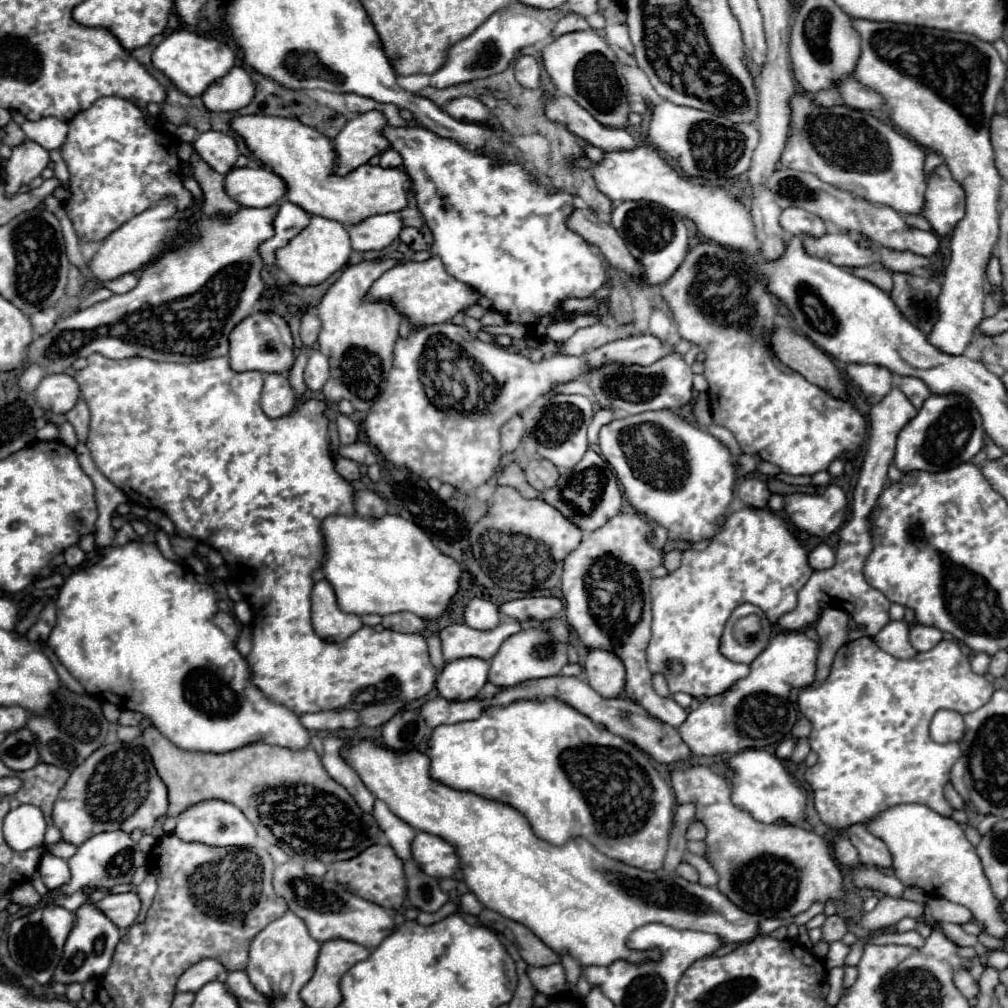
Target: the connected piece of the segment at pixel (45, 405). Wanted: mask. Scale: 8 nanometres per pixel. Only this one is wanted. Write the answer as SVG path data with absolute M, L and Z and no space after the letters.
M56 373L40 381L34 397L44 411L68 413L80 399L80 387L70 375Z

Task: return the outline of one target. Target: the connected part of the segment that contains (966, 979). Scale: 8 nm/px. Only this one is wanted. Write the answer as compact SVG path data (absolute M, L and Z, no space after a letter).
M960 968L954 976L954 983L963 995L968 998L979 997L980 989L966 968Z

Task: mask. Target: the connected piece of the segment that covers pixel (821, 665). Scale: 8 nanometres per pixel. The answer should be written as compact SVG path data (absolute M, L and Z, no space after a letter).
M828 607L820 613L818 621L816 621L816 633L820 637L820 651L818 651L818 659L816 659L816 679L814 683L822 683L826 679L826 673L830 673L830 665L834 661L834 653L848 643L848 635L850 635L850 617L846 611L842 609L834 609Z

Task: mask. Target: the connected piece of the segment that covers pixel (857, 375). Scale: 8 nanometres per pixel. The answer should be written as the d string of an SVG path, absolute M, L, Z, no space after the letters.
M852 363L846 367L846 373L872 405L882 401L892 391L892 373L880 365Z

